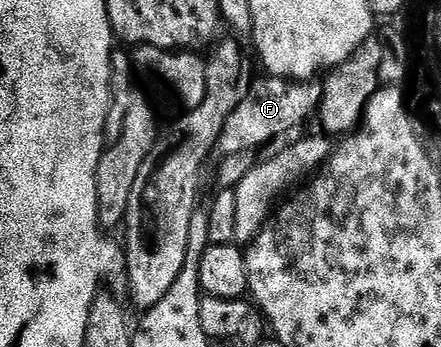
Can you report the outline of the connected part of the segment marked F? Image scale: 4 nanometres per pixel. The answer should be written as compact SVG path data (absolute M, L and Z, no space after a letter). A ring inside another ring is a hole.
M265 76L265 81L253 80L246 99L226 119L218 146L223 156L238 155L240 151L263 150L282 131L290 131L295 125L303 126L308 116L315 114L320 107L322 88L316 83L301 83L282 77ZM316 84L316 85L312 85Z

